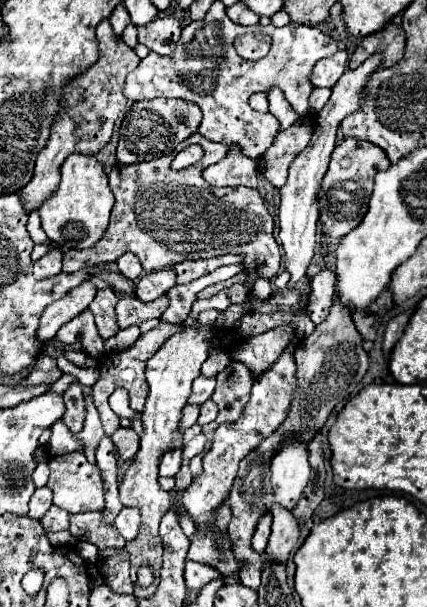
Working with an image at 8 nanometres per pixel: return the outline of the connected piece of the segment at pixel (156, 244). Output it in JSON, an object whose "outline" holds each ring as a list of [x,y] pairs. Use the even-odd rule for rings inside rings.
{"outline":[[[194,133],[192,137],[188,137],[188,139],[185,139],[174,148],[174,155],[162,155],[162,157],[152,159],[152,161],[148,161],[148,163],[134,163],[134,165],[120,165],[120,163],[118,163],[118,165],[112,167],[108,179],[110,179],[110,189],[112,189],[112,193],[114,193],[114,197],[116,197],[116,203],[114,203],[114,209],[112,209],[112,215],[110,215],[110,225],[108,225],[108,229],[106,229],[106,235],[104,235],[94,247],[90,247],[90,249],[82,249],[82,251],[70,249],[70,251],[66,251],[66,253],[64,253],[64,271],[66,271],[66,273],[80,271],[80,267],[84,267],[84,265],[100,265],[100,263],[116,261],[116,259],[118,259],[122,253],[126,253],[126,251],[134,253],[134,255],[140,259],[144,271],[168,269],[174,267],[176,263],[184,261],[184,259],[208,259],[208,257],[220,257],[220,255],[224,255],[224,253],[242,253],[242,255],[244,255],[244,263],[242,263],[242,265],[244,265],[244,273],[246,273],[248,279],[250,279],[250,285],[252,285],[256,279],[274,279],[274,277],[276,277],[278,267],[280,267],[280,247],[278,247],[278,243],[276,243],[274,237],[272,237],[274,221],[272,221],[272,215],[268,213],[268,209],[266,209],[266,205],[264,205],[264,201],[262,201],[258,189],[250,189],[250,187],[224,187],[224,189],[218,189],[218,187],[208,185],[208,183],[202,179],[202,169],[206,169],[208,165],[218,163],[220,159],[226,157],[226,145],[208,141],[208,139],[204,139],[202,135]],[[193,144],[202,145],[204,157],[202,157],[196,165],[192,165],[192,167],[188,167],[188,169],[184,169],[184,171],[172,171],[168,165],[170,165],[170,161],[174,159],[174,155],[177,155],[182,149]]]}

